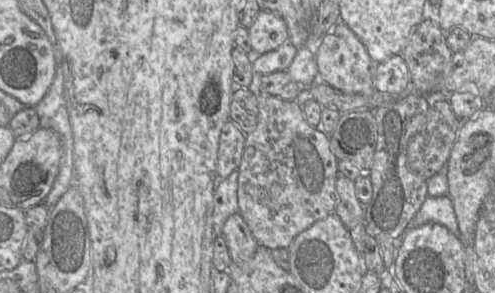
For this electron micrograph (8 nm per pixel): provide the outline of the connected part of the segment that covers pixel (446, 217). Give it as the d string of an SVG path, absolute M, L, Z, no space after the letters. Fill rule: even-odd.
M427 196L419 211L409 222L410 230L427 223L437 223L445 226L454 235L459 236L459 227L454 207L449 196Z

